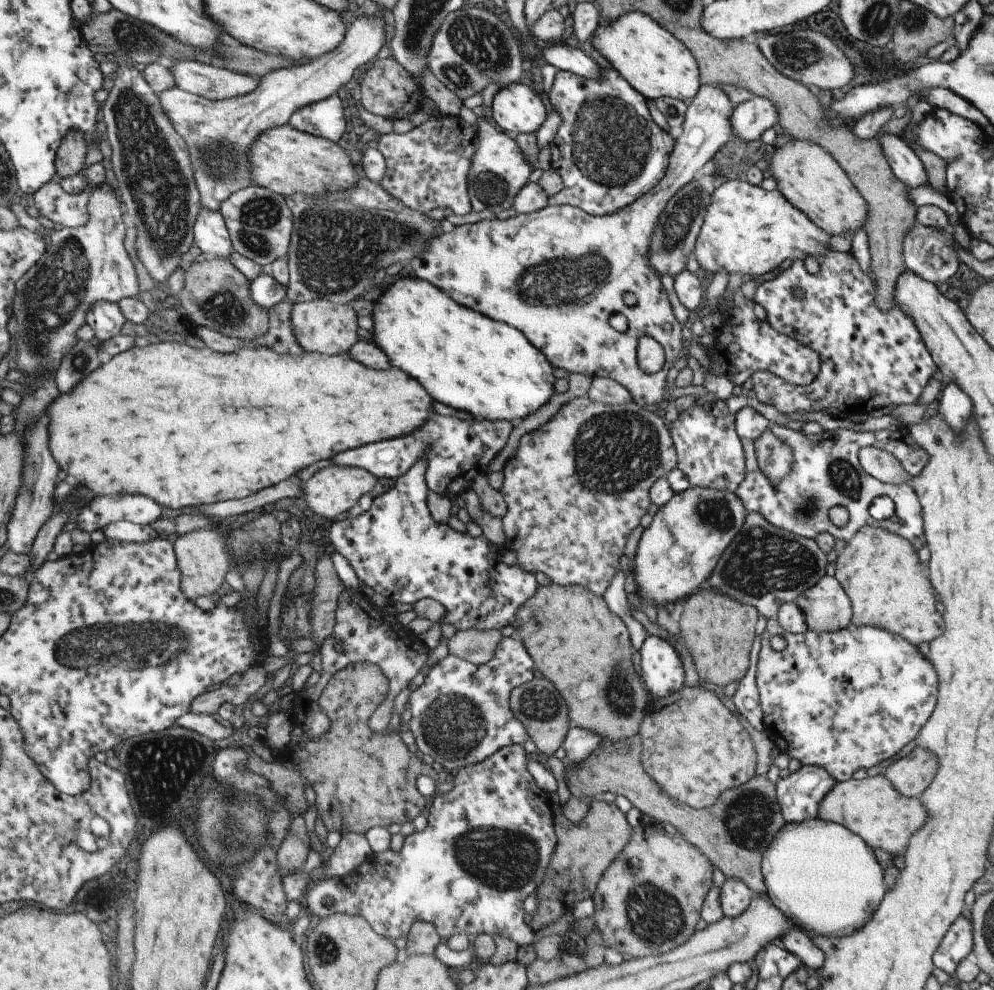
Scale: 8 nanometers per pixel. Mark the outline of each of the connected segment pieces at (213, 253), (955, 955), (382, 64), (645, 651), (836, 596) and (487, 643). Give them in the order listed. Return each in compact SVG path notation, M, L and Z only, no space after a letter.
M201 206L192 226L192 242L201 251L201 258L228 260L232 246L221 213Z
M964 911L957 916L947 929L940 945L932 954L932 963L935 968L954 974L955 967L963 958L970 958L972 954L972 924Z
M391 56L386 59L371 61L359 88L362 107L373 114L394 120L408 118L419 107L421 94L412 76Z
M649 635L644 638L638 652L641 678L647 694L665 697L683 686L683 664L668 641Z
M823 575L811 588L806 588L794 603L802 612L806 627L816 633L832 633L851 624L852 606L843 587L834 576Z
M457 631L446 642L448 654L466 660L475 666L488 663L493 658L501 636L491 631Z

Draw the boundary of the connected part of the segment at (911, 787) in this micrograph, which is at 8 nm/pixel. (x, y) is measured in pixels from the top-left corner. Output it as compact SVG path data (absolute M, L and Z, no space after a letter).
M915 747L907 756L889 764L884 775L899 794L919 797L931 784L937 767L938 760L932 750Z

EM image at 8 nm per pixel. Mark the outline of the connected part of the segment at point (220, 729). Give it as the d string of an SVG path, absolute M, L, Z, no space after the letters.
M187 712L179 716L174 724L188 731L200 734L212 740L213 743L216 740L225 740L225 738L229 738L231 734L238 733L232 726L223 726L223 724L215 721L211 715L205 713L196 715Z

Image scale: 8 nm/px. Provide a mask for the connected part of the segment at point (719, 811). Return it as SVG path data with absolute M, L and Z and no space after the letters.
M640 736L619 739L615 743L604 740L584 760L571 769L564 766L564 779L571 797L593 800L603 792L621 794L642 814L655 821L674 826L689 843L716 866L724 878L742 880L754 895L765 896L766 888L760 871L765 848L777 831L785 825L776 799L776 784L766 775L756 773L747 782L724 790L710 807L694 809L676 798L669 798L643 770L640 763Z

